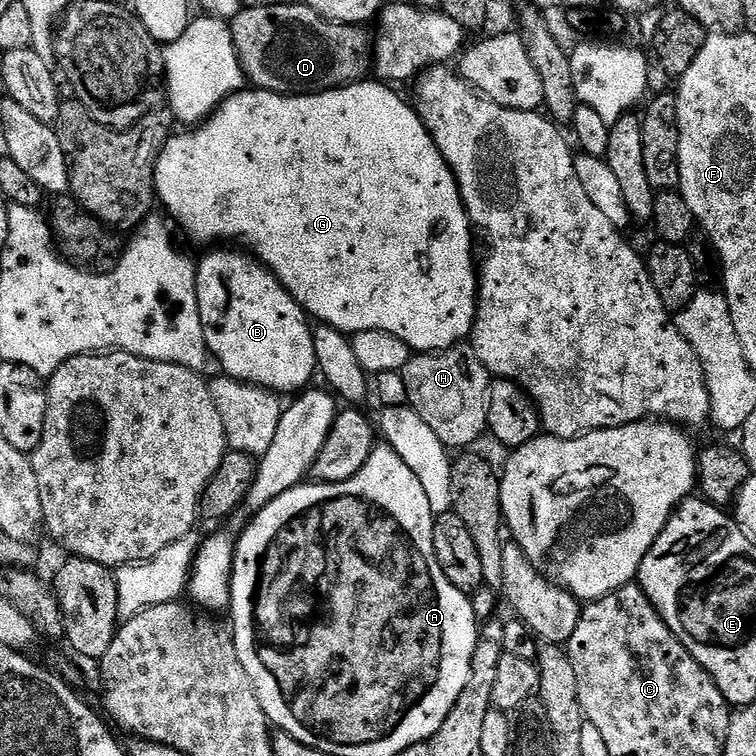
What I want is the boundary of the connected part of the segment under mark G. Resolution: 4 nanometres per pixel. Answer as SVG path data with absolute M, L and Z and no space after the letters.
M364 78L343 88L330 88L327 92L315 94L263 90L235 92L233 96L227 96L195 130L184 130L180 140L178 136L164 143L163 153L156 160L156 194L159 203L164 203L163 211L173 221L180 220L181 230L190 239L208 244L204 246L215 245L212 244L215 240L224 240L220 242L231 242L255 256L265 268L272 271L282 287L303 306L313 321L329 324L345 334L382 330L402 338L408 349L416 354L441 352L467 341L472 335L472 323L476 321L478 264L472 261L474 229L460 197L460 187L446 158L442 158L415 107L409 101L407 104L392 88L395 87Z

